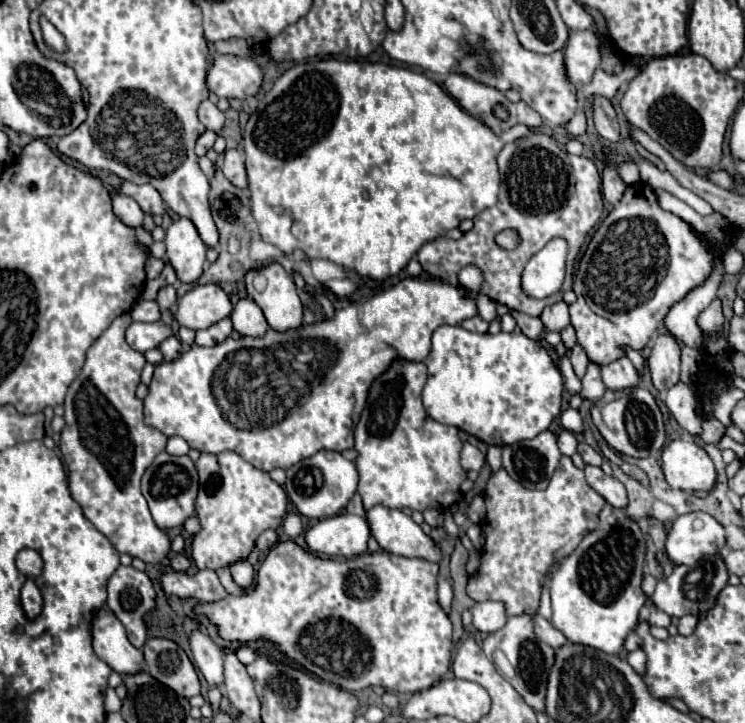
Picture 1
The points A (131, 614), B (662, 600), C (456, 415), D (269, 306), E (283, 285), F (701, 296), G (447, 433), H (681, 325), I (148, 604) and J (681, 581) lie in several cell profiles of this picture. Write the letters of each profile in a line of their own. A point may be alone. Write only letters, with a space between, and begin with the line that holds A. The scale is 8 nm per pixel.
A I
B J
C
D E
F H
G

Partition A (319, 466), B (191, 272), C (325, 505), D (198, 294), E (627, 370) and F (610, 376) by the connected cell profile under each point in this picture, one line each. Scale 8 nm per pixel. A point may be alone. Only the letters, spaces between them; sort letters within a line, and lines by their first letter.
A C
B
D
E F

